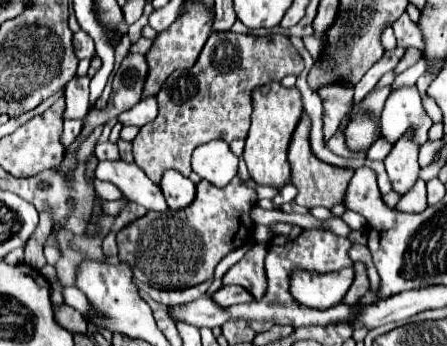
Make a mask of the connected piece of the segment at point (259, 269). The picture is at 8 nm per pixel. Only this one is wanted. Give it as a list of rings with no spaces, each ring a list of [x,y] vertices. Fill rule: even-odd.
[[[255,242],[255,244],[245,252],[245,256],[221,278],[223,286],[241,284],[243,288],[247,288],[247,290],[253,294],[253,298],[263,296],[263,294],[265,294],[265,286],[267,286],[265,270],[263,270],[265,250],[267,250],[267,244]]]

